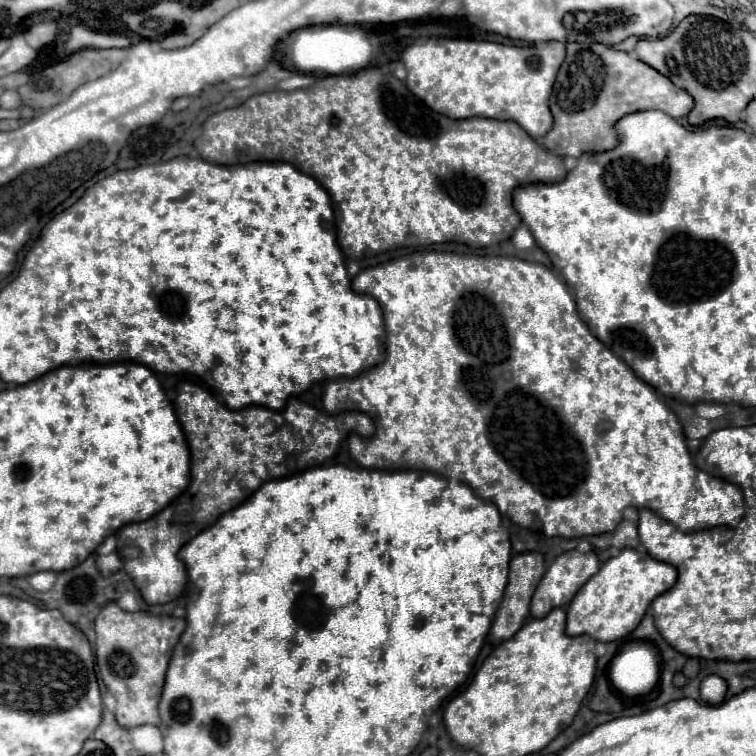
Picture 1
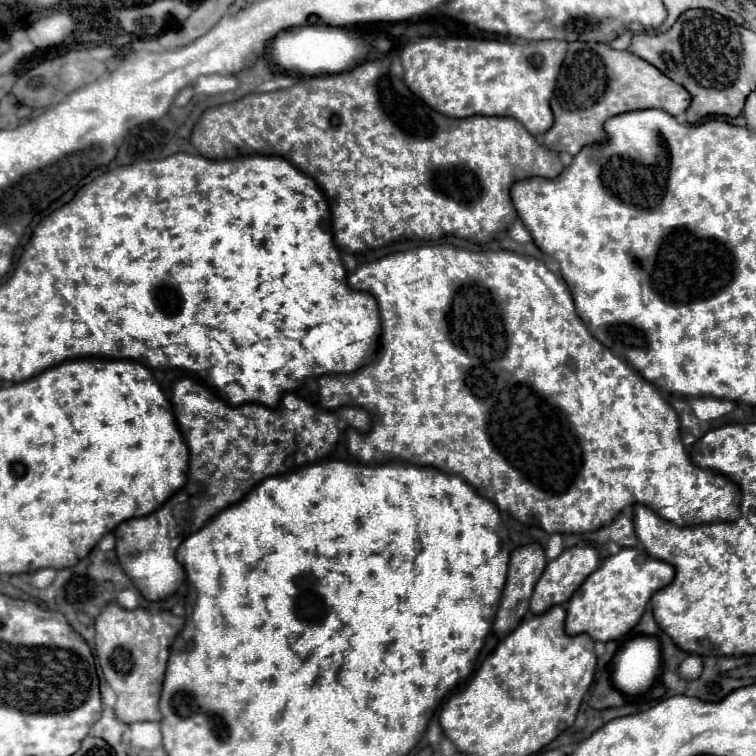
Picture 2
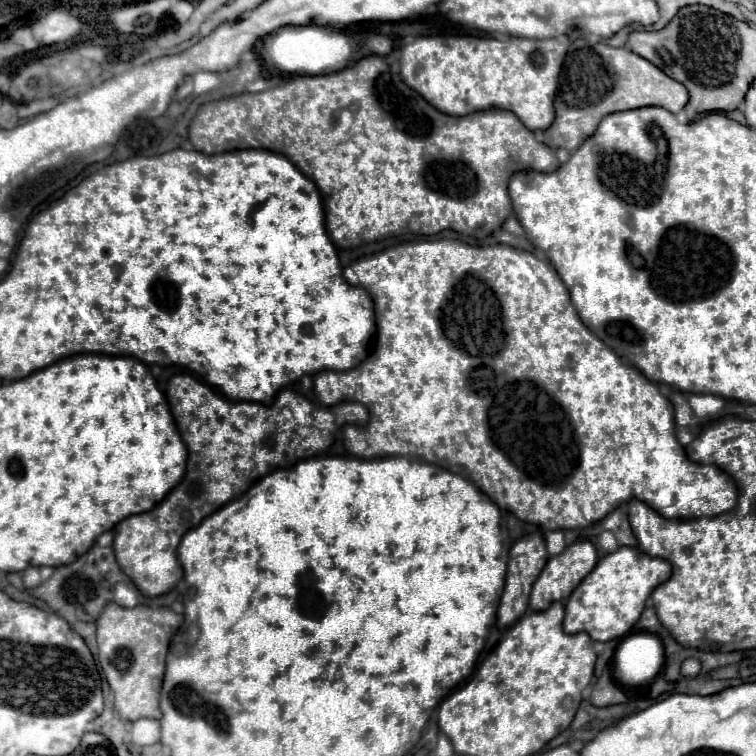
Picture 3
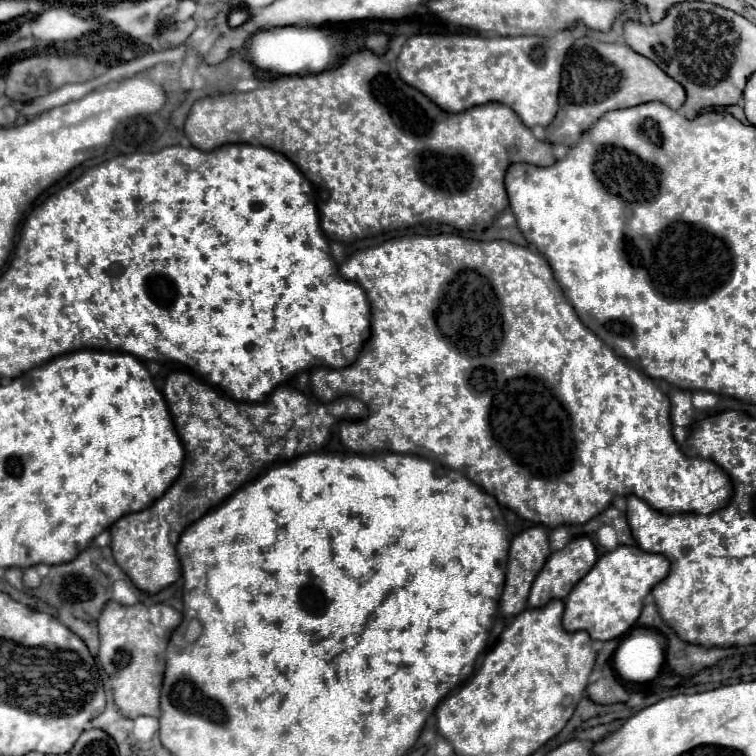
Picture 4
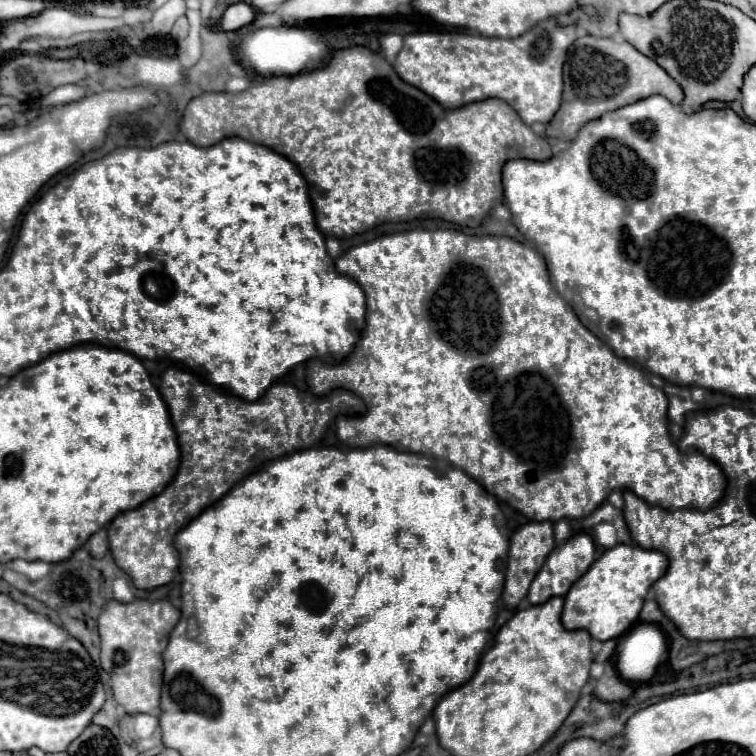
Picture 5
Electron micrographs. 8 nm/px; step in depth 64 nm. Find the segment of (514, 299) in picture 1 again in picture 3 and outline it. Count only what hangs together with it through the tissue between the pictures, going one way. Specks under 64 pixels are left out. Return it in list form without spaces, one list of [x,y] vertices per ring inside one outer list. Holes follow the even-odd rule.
[[[440,238],[440,240],[416,240],[416,242],[406,242],[406,244],[400,244],[400,246],[390,246],[382,252],[376,252],[372,256],[364,256],[356,262],[352,262],[350,266],[344,268],[344,278],[350,282],[350,284],[358,284],[360,288],[364,288],[372,302],[374,302],[374,310],[376,310],[376,340],[374,340],[374,350],[368,354],[368,358],[358,364],[356,368],[352,370],[346,370],[346,372],[334,372],[334,370],[324,370],[324,372],[318,372],[314,376],[314,390],[316,390],[316,396],[322,404],[326,406],[334,406],[338,404],[340,400],[354,400],[354,402],[362,402],[368,412],[370,412],[370,420],[364,424],[364,426],[346,426],[344,428],[344,444],[348,448],[350,454],[354,456],[360,456],[360,458],[380,458],[380,456],[406,456],[406,458],[416,458],[416,460],[424,460],[424,462],[432,462],[432,464],[438,464],[450,472],[458,472],[462,474],[464,478],[468,478],[470,482],[474,482],[486,496],[490,496],[502,510],[510,510],[514,512],[520,520],[524,522],[530,522],[530,524],[536,524],[536,526],[542,526],[544,530],[570,530],[570,528],[586,528],[598,520],[602,520],[608,512],[612,512],[618,504],[622,502],[628,502],[632,498],[638,498],[642,502],[646,502],[650,508],[654,508],[658,514],[662,514],[664,518],[712,518],[712,516],[718,516],[718,514],[726,514],[726,512],[732,512],[736,508],[736,498],[738,498],[738,490],[736,490],[736,484],[734,480],[724,472],[720,470],[718,466],[712,466],[712,464],[698,464],[698,462],[692,462],[686,458],[686,452],[684,448],[680,446],[680,442],[676,440],[676,424],[674,424],[674,408],[670,404],[668,398],[664,398],[658,390],[658,386],[654,382],[650,382],[640,370],[636,370],[634,366],[628,366],[624,364],[596,334],[592,334],[580,320],[578,312],[574,310],[572,302],[570,302],[570,296],[568,296],[568,290],[564,288],[562,280],[558,278],[556,270],[546,262],[546,260],[540,260],[536,258],[532,252],[526,252],[526,250],[518,250],[518,248],[512,248],[508,244],[494,244],[494,246],[470,246],[470,244],[464,244],[460,240],[448,240],[448,238]]]

